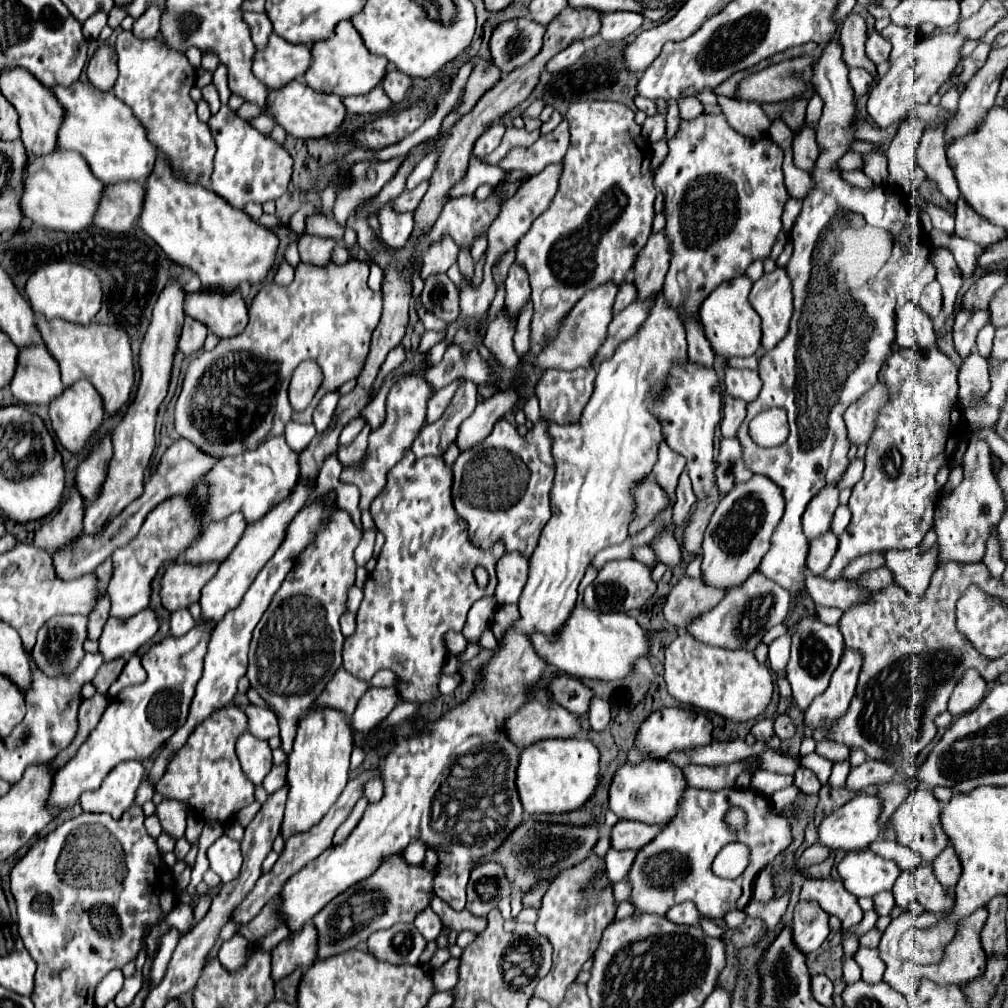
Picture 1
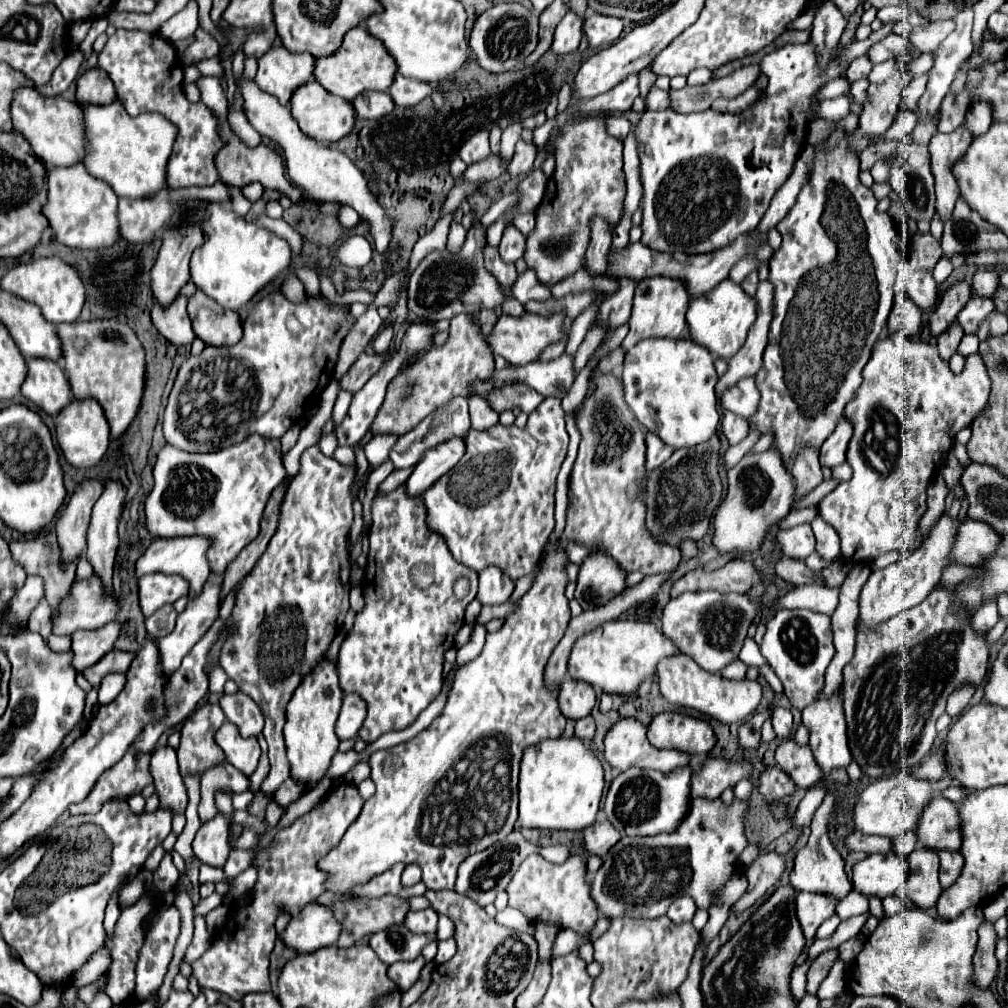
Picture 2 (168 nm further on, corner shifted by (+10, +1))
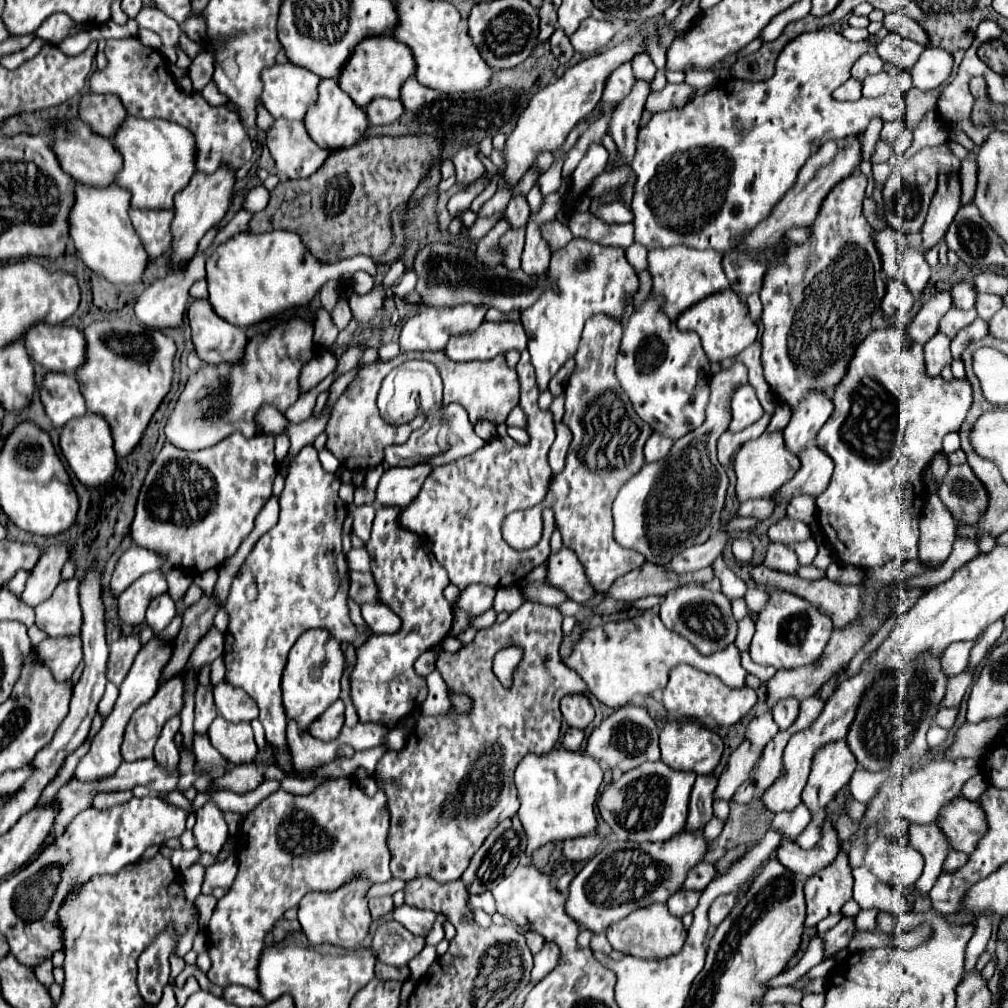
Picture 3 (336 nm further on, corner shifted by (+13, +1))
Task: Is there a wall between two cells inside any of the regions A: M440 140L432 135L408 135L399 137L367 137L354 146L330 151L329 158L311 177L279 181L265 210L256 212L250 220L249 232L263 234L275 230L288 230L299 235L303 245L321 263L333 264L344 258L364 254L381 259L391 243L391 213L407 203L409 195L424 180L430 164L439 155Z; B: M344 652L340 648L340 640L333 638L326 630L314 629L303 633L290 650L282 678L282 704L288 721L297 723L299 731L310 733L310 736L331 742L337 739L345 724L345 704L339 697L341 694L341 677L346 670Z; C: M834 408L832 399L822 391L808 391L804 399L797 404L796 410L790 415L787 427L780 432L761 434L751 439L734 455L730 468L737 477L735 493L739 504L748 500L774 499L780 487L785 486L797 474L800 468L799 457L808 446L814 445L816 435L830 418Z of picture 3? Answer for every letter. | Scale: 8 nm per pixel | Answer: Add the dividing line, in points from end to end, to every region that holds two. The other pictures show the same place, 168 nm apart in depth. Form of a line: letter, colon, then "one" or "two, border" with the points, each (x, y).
A: one
B: two, border (339, 698), (307, 728), (309, 732)
C: two, border (782, 431), (784, 445), (798, 457)

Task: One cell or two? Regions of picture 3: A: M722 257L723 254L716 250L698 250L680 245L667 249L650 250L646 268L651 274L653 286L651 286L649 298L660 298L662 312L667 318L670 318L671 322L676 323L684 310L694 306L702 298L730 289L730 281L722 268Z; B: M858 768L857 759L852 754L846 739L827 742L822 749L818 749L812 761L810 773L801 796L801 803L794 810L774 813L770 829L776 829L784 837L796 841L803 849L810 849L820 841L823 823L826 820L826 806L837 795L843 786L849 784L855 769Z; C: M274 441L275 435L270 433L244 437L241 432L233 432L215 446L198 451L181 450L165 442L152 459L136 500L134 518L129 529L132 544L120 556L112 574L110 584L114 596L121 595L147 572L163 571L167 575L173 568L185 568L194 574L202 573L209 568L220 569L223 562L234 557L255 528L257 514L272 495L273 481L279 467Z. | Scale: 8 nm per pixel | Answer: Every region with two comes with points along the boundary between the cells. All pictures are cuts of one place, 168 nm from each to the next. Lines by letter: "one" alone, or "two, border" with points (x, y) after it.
A: one
B: two, border (802, 801), (809, 810), (809, 822), (797, 835), (796, 840)
C: two, border (132, 544), (140, 545), (143, 548), (156, 552), (164, 560), (160, 567), (161, 570)

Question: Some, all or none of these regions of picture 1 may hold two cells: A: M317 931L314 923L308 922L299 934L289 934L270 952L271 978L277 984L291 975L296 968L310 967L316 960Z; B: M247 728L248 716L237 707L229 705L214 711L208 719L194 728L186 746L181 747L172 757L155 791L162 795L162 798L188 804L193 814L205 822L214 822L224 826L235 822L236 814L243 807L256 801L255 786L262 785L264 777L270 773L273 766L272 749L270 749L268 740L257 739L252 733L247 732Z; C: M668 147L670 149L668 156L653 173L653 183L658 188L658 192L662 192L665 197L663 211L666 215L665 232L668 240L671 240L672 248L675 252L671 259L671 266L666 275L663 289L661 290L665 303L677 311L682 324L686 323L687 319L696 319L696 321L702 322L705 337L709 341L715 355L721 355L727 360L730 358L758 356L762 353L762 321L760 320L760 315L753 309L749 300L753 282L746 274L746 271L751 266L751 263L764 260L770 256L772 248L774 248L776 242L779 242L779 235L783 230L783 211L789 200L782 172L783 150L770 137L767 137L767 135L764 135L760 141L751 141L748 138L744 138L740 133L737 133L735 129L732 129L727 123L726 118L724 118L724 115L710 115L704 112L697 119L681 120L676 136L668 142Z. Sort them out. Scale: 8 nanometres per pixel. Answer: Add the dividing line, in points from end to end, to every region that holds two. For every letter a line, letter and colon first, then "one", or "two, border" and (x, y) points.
A: one
B: two, border (246, 732), (235, 741), (234, 749), (243, 774), (255, 785)
C: two, border (745, 274), (724, 280), (701, 303), (698, 311), (701, 320)

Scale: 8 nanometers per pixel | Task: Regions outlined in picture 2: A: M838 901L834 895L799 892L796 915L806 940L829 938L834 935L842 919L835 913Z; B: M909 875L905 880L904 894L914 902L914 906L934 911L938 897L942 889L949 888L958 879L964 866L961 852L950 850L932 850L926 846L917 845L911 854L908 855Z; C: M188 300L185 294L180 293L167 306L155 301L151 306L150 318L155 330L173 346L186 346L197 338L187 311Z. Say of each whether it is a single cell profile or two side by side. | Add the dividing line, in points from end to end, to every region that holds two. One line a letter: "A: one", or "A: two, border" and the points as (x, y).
A: two, border (835, 913), (815, 930), (815, 938)
B: two, border (938, 851), (938, 881), (943, 888)
C: one

